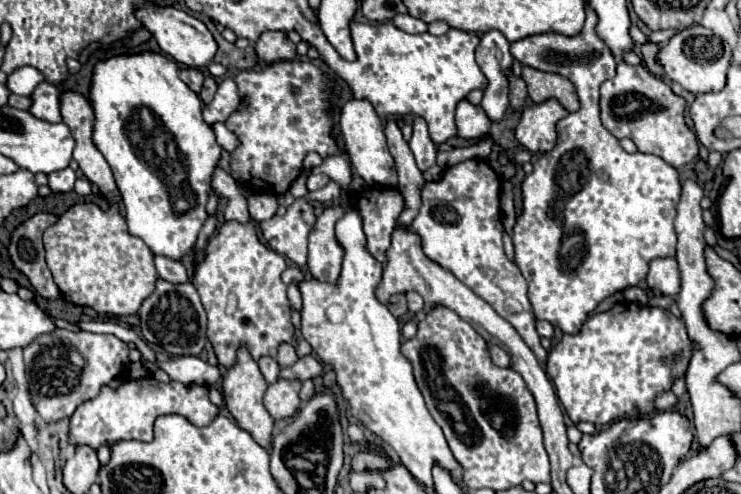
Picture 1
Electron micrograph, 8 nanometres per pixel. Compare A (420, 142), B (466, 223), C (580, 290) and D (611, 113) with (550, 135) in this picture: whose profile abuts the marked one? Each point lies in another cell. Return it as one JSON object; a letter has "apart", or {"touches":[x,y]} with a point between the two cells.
{"A":"apart","B":"apart","C":{"touches":[557,135]},"D":"apart"}

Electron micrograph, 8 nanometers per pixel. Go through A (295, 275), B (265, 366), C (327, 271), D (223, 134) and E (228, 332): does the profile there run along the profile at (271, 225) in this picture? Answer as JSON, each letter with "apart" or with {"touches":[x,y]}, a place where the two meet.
{"A":{"touches":[296,265]},"B":"apart","C":{"touches":[308,242]},"D":"apart","E":{"touches":[269,247]}}

